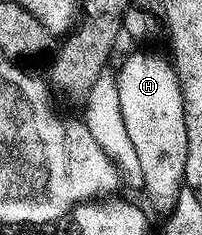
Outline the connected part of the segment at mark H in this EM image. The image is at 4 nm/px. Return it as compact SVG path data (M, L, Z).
M136 51L120 67L118 74L120 113L138 153L142 187L148 190L158 210L168 213L179 204L186 173L186 113L184 93L175 66L160 55Z

